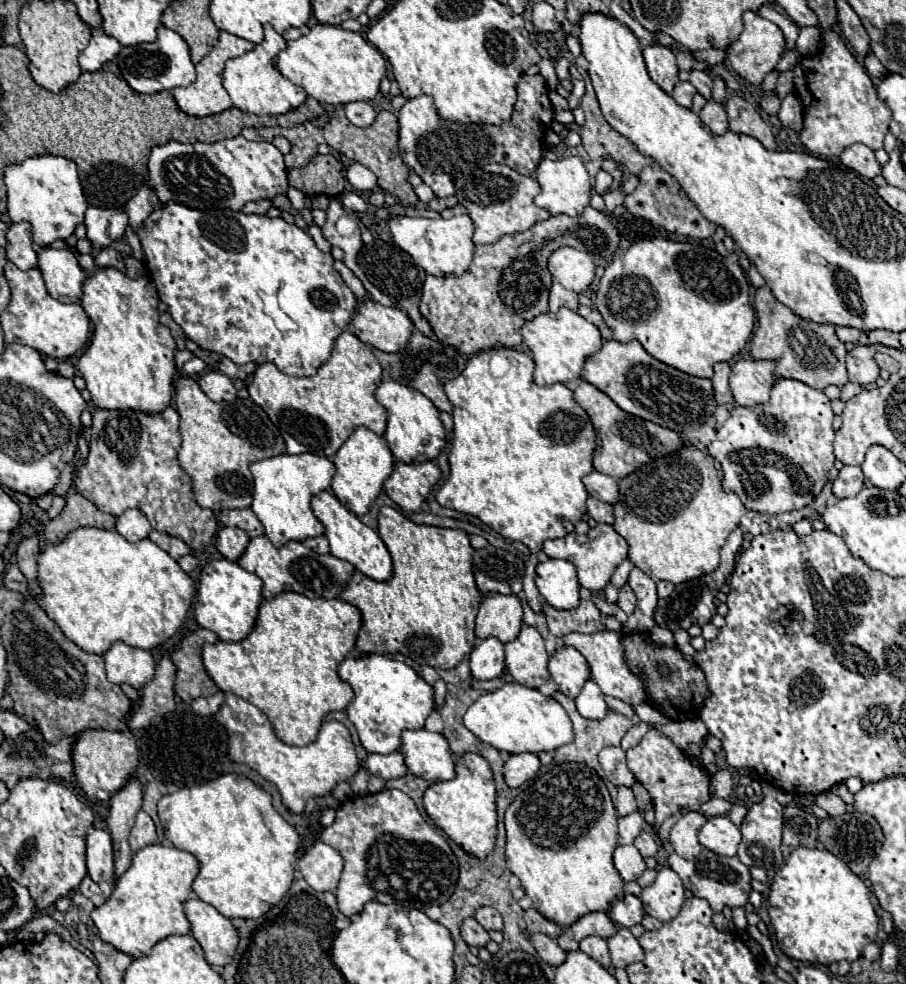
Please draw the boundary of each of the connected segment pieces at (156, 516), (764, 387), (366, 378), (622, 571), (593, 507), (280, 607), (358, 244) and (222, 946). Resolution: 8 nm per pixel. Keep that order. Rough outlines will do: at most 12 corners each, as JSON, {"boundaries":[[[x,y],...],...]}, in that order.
{"boundaries":[[[178,412],[92,414],[78,492],[204,550]],[[742,358],[730,388],[740,406],[764,404],[774,384],[774,360]],[[342,332],[316,376],[260,364],[248,392],[290,454],[384,434],[382,366]],[[626,560],[612,574],[612,582],[616,588],[628,582],[628,574],[634,564]],[[588,498],[588,516],[614,524],[612,504]],[[334,598],[264,600],[242,642],[206,644],[216,686],[286,744],[354,698],[338,664],[362,614]],[[332,198],[322,236],[344,250],[344,264],[362,281],[374,301],[394,306],[365,276],[356,256],[360,228]],[[196,896],[192,936],[212,966],[230,964],[240,940],[232,920]]]}

